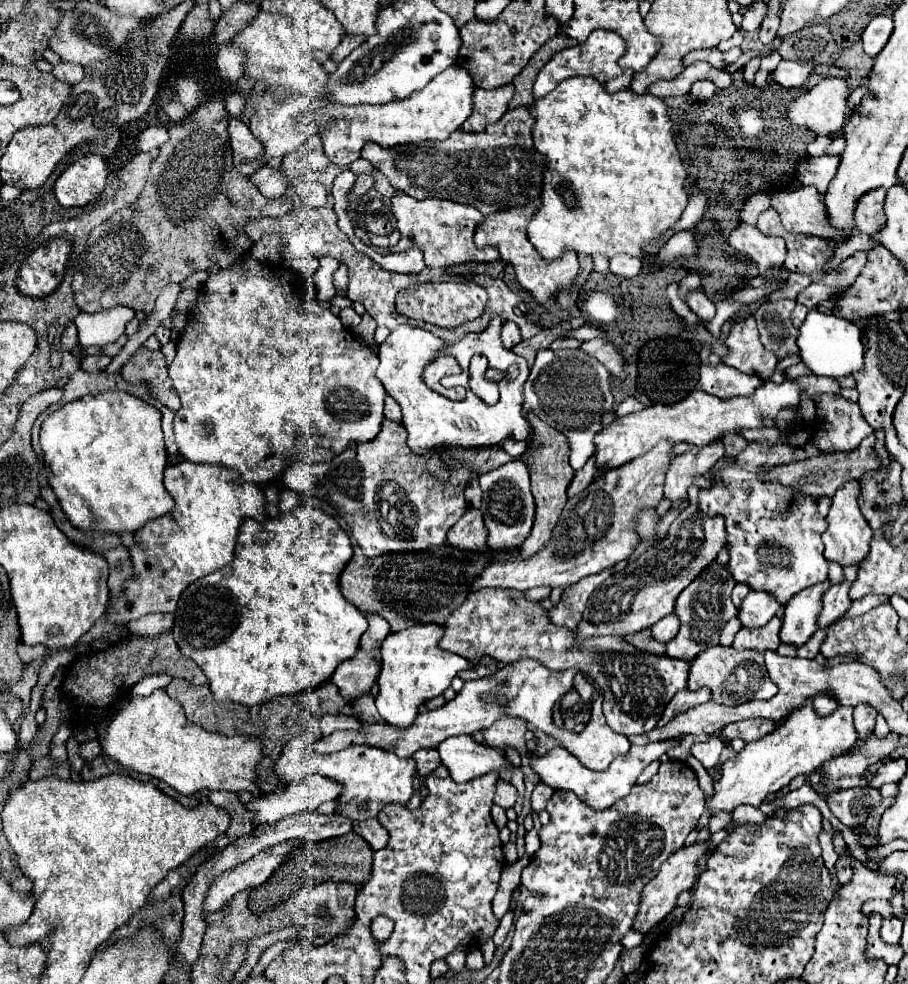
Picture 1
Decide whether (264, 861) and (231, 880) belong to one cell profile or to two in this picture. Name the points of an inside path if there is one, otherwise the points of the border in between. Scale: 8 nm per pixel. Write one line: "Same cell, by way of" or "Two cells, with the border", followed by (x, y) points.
Same cell, by way of (247, 871)

